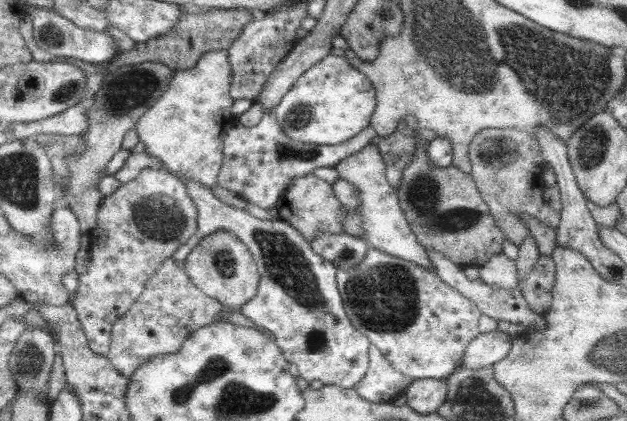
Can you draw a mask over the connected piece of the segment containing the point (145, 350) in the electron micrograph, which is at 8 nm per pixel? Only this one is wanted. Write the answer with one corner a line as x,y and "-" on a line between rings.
171,256
162,262
161,268
147,281
145,290
133,306
112,324
111,344
106,357
119,374
130,378
139,366
157,355
177,352
194,330
217,321
229,321
250,329
256,327
239,310
225,307
198,289
184,267
177,267

